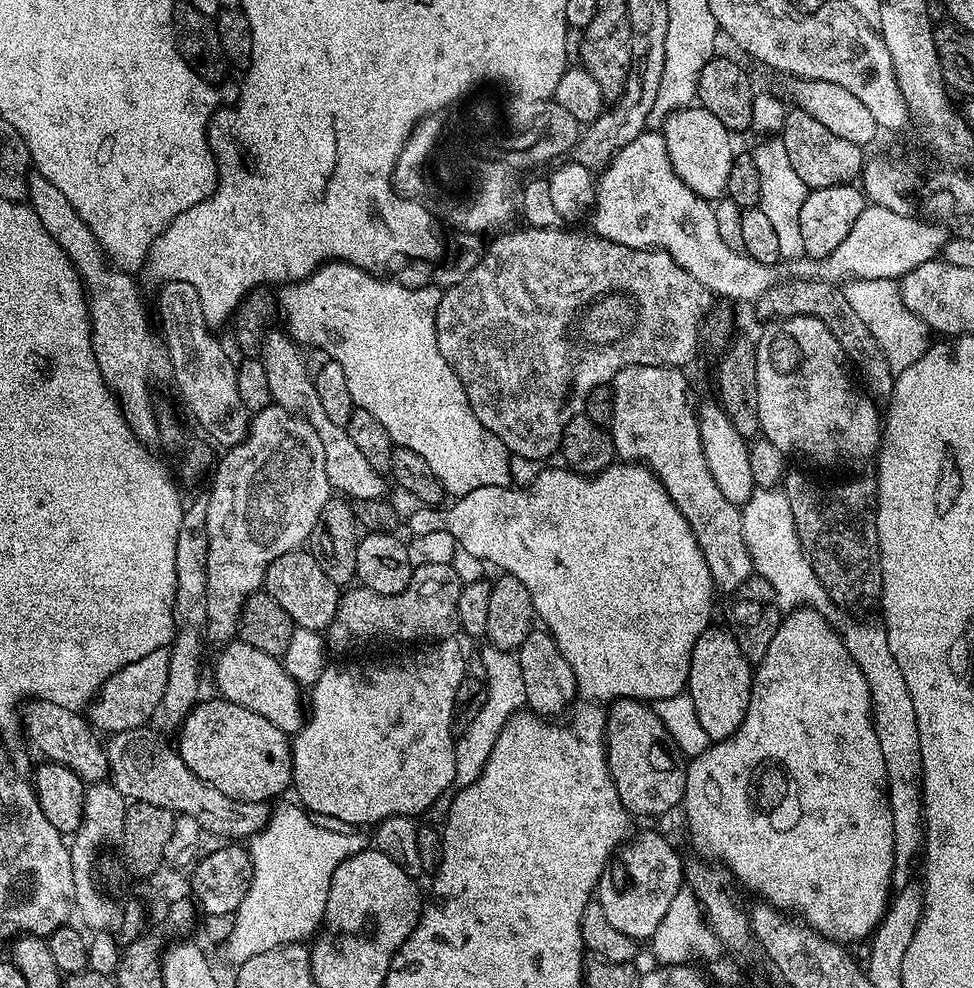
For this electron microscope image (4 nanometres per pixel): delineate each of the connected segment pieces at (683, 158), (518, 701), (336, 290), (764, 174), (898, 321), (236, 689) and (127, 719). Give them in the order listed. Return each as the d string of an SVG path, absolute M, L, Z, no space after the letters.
M689 106L672 112L662 125L662 135L666 154L678 178L694 190L694 194L709 202L725 195L734 155L734 136L726 126L722 126L722 122L718 122L718 118L714 118L714 114L710 114L710 110Z
M491 646L485 647L485 649L485 652L480 656L480 664L484 667L485 672L483 675L485 677L512 676L512 704L514 707L511 708L510 705L503 704L500 700L488 699L482 706L482 710L478 710L472 723L455 737L456 757L454 758L454 766L456 767L456 784L460 788L473 784L480 777L481 770L486 766L486 758L490 758L490 750L494 750L494 742L498 738L502 726L508 721L508 717L513 715L514 709L523 709L526 704L524 698L526 686L522 686L522 666L519 655L515 651L503 652L501 648Z
M333 260L321 264L304 280L285 283L281 288L284 289L280 296L278 292L278 308L282 320L284 316L288 323L287 335L297 345L313 344L321 348L327 359L338 362L342 374L346 374L353 405L366 410L366 414L374 414L395 447L414 450L414 454L430 466L449 497L459 498L482 486L506 488L512 484L508 448L474 418L458 374L454 374L438 350L436 311L442 295L439 287L407 288L395 278L385 278L345 264L343 260Z
M778 138L761 139L756 149L751 149L750 155L754 158L754 166L758 166L760 179L760 202L758 207L766 219L770 221L776 237L778 250L785 261L795 260L800 248L802 230L798 230L798 214L802 210L802 202L806 202L810 189L798 178L794 166L790 166L790 157L786 154L786 146Z
M882 278L853 280L850 288L852 288L850 299L854 314L862 318L866 330L870 330L874 342L878 342L893 374L906 370L906 366L914 366L918 358L927 354L930 347L930 339L928 340L930 329L902 302L900 285L897 281Z
M229 642L217 652L220 653L216 656L216 688L223 699L262 714L262 718L274 722L283 732L295 734L303 728L306 708L300 705L301 685L277 657L243 642Z
M167 647L154 650L146 654L146 658L138 658L138 662L130 662L130 666L115 672L100 687L87 709L86 716L91 727L101 733L104 731L104 734L145 727L151 721L148 719L157 715L162 694L166 690L166 674L170 674Z

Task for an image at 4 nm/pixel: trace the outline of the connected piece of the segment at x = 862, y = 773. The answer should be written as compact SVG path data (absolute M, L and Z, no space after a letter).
M811 606L803 608L793 608L781 619L778 626L778 634L774 634L774 638L770 641L770 647L766 649L766 654L754 668L754 679L752 681L752 693L750 694L750 702L746 710L746 718L742 718L742 726L738 726L738 730L730 738L712 742L704 753L693 756L685 765L686 786L684 787L684 799L682 801L682 809L684 808L684 816L688 819L688 832L692 835L692 842L700 852L701 857L707 858L712 862L719 862L723 867L732 873L735 883L741 889L749 888L752 892L761 892L763 899L771 904L773 908L787 910L789 913L795 914L801 921L811 927L814 931L823 935L826 939L835 940L843 946L851 946L855 940L867 941L875 932L880 924L884 911L890 903L890 893L893 891L892 886L892 863L894 862L894 822L890 814L890 806L888 805L888 775L886 774L886 758L882 758L882 746L878 746L878 734L876 727L872 725L872 695L870 694L870 686L866 682L866 678L862 674L862 670L858 666L858 662L854 662L854 658L846 650L843 635L839 631L832 629L830 621L824 617L823 611L817 610Z

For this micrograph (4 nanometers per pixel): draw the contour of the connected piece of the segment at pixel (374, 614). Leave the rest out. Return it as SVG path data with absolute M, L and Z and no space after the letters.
M418 564L413 567L412 577L402 590L393 596L378 594L374 590L363 586L352 586L340 597L340 605L329 622L326 629L326 644L329 649L336 652L344 652L355 644L364 644L367 640L420 640L423 636L428 638L448 638L458 628L456 611L458 610L458 594L462 587L462 581L453 570L451 564Z

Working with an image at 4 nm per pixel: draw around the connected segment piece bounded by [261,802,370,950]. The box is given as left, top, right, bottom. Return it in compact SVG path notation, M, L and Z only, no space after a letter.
M277 803L271 809L264 833L264 948L298 944L321 927L334 870L354 854L369 847L363 831L342 834L320 826L299 803Z

